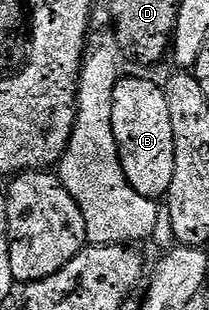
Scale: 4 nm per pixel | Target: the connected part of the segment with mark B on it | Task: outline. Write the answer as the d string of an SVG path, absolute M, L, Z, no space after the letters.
M122 76L114 85L113 129L115 142L120 150L123 172L133 189L150 199L164 198L173 183L173 173L176 172L176 142L173 141L173 123L166 90L149 79Z

